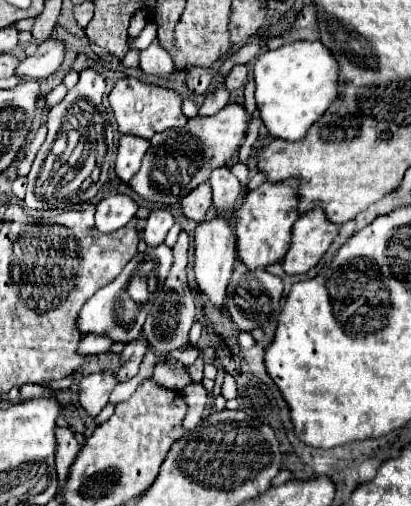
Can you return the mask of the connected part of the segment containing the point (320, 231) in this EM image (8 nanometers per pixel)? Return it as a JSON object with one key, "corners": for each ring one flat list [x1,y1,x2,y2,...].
{"corners":[[320,209,304,213,292,229,292,243,282,263,284,271,308,273,330,249,336,237,338,237,338,225,328,221,328,217,320,213]]}

